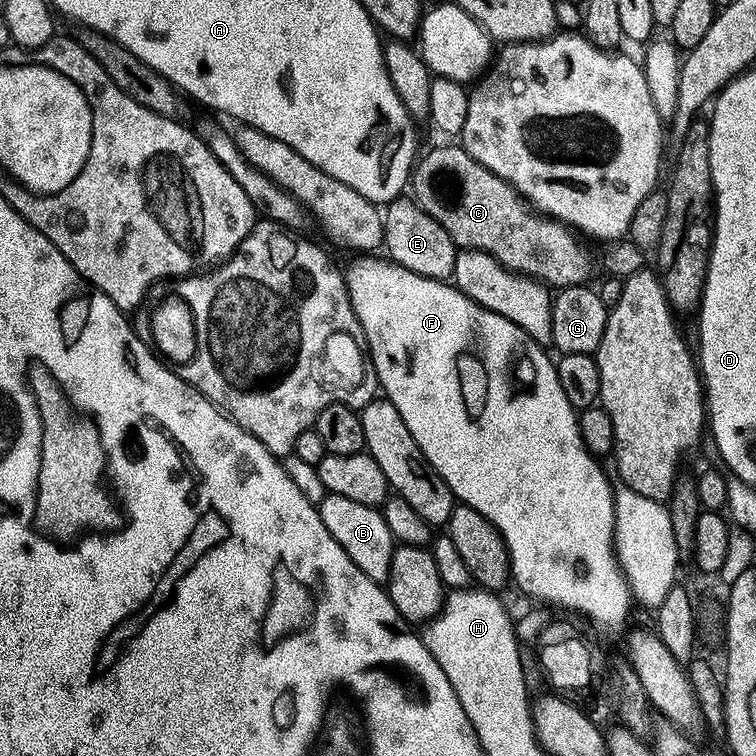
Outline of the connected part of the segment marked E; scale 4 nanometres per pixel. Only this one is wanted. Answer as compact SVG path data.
M399 196L389 201L385 207L383 219L383 245L385 250L388 250L389 259L412 273L429 277L432 280L447 281L453 277L457 246L446 230L443 230L434 218L430 218L415 199Z

